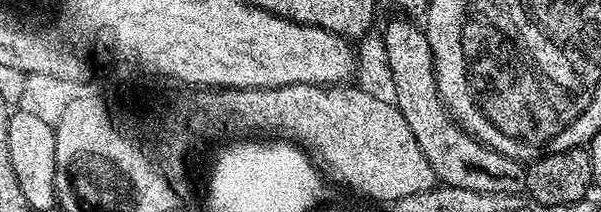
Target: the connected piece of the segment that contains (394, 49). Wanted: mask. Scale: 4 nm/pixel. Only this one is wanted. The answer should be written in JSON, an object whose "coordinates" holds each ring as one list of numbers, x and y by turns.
{"coordinates":[[407,18,392,19,382,27,383,39,386,49,386,61,389,62,390,73,393,74,395,92,397,93,395,105,406,117,406,125,410,125,410,133,414,133,414,141,418,141,418,149,430,161,437,180,441,184,458,189,470,189,474,193,498,193,499,195,519,195,526,185,526,167,519,159,511,159,502,153,498,153,493,147,478,142,475,137,468,135,448,114,448,108,440,100,438,85,436,84,436,70,432,60,432,50,428,44,423,30,416,27,415,22]]}

